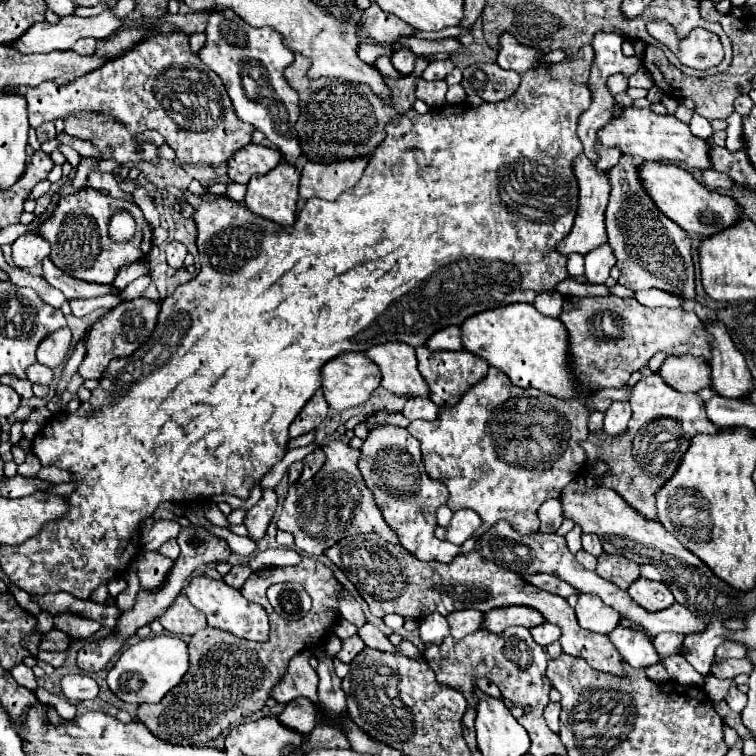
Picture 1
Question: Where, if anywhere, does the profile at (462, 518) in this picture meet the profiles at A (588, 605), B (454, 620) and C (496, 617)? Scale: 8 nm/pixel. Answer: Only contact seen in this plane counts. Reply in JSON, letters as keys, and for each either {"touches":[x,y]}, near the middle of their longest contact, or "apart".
{"A":"apart","B":"apart","C":"apart"}

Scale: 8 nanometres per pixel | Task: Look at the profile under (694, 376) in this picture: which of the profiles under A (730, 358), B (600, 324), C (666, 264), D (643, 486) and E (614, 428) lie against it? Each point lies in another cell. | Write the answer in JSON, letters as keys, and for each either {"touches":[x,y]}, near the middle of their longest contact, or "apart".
{"A":{"touches":[709,375]},"B":{"touches":[690,355]},"C":"apart","D":{"touches":[672,387]},"E":"apart"}

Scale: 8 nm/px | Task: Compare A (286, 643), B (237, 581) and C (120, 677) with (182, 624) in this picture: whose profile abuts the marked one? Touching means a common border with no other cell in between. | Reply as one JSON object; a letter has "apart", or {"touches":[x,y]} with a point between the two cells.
{"A":{"touches":[200,630]},"B":"apart","C":{"touches":[170,635]}}

